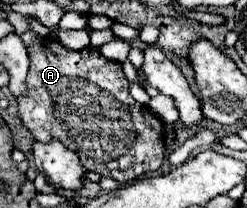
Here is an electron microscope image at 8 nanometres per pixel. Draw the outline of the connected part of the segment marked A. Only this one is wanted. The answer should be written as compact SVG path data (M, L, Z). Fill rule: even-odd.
M40 38L28 46L28 54L28 94L18 100L18 116L38 142L60 140L68 150L78 154L82 166L88 172L98 172L100 176L114 178L120 184L128 184L142 174L150 174L162 168L166 150L162 132L164 122L130 96L122 64L106 60L98 50L68 50L56 38Z

